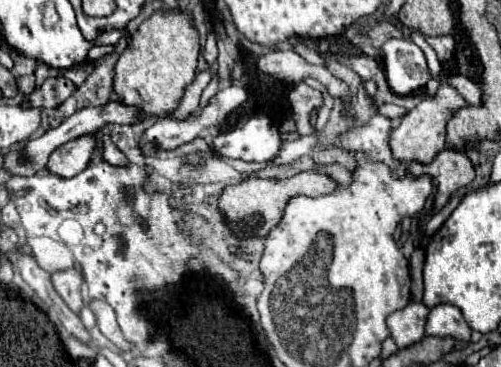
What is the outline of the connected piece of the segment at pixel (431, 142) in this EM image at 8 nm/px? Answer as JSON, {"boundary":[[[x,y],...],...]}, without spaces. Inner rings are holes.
{"boundary":[[[442,82],[438,92],[426,100],[422,100],[414,110],[410,110],[398,124],[398,128],[394,130],[392,138],[390,138],[390,146],[394,150],[396,158],[402,158],[404,162],[432,162],[434,156],[446,148],[446,124],[452,116],[456,116],[458,110],[466,108],[468,102],[464,100],[464,96],[448,82]]]}

